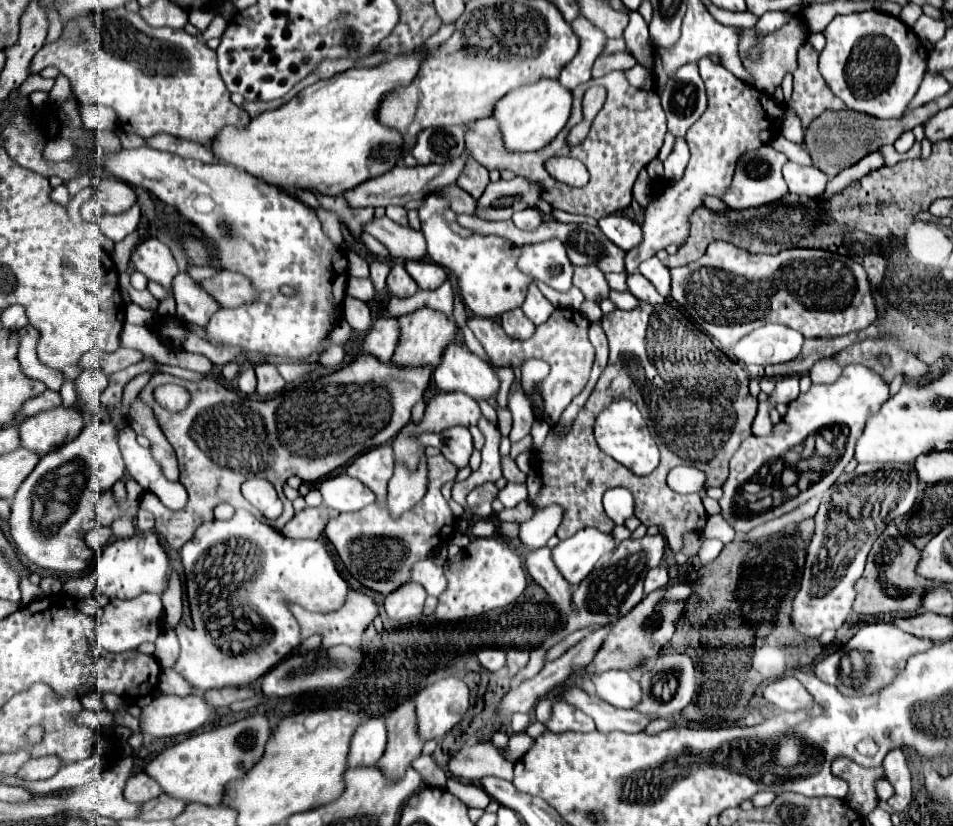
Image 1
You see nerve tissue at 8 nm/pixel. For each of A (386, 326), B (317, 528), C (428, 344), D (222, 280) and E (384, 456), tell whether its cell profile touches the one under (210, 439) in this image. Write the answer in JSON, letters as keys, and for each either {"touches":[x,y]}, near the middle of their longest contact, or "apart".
{"A":{"touches":[377,358]},"B":{"touches":[287,521]},"C":{"touches":[410,366]},"D":"apart","E":{"touches":[365,452]}}

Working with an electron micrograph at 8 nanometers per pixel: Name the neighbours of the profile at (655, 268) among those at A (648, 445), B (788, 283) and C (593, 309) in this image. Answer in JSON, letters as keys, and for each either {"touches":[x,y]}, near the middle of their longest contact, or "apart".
{"A":"apart","B":{"touches":[670,281]},"C":"apart"}

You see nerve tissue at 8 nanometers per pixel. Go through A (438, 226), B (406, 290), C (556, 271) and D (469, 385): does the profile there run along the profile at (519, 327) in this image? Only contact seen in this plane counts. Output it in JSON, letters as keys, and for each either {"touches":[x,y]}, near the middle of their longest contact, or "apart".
{"A":{"touches":[508,311]},"B":"apart","C":"apart","D":"apart"}

